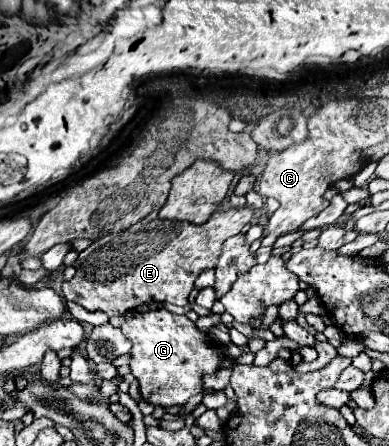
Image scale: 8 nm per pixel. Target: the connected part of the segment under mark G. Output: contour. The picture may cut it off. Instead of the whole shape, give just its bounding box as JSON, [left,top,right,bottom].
[121,308,225,408]

